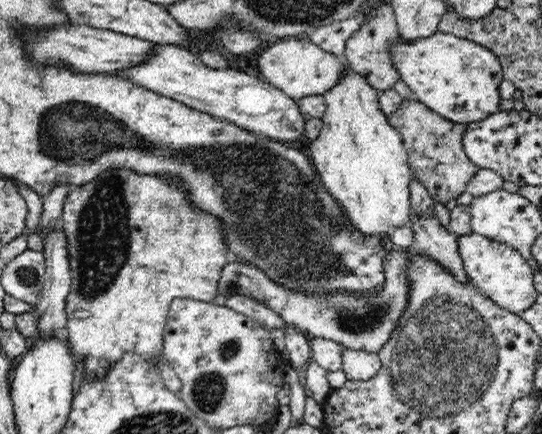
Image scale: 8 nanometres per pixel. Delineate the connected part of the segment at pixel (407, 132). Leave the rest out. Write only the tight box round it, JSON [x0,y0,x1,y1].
[386,99,479,206]

